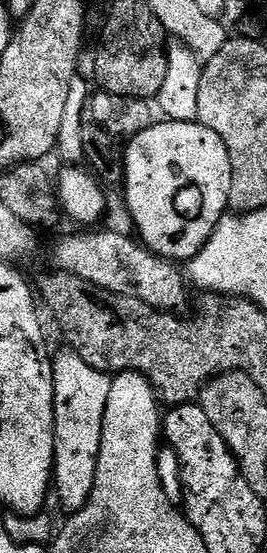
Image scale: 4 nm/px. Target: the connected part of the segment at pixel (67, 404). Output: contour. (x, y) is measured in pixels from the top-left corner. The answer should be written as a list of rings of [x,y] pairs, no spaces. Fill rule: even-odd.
[[[70,348],[55,351],[52,358],[52,375],[54,376],[54,464],[52,481],[54,498],[60,501],[65,515],[77,514],[90,500],[94,492],[94,476],[98,472],[98,452],[102,448],[102,420],[106,416],[106,400],[110,400],[112,378],[98,368],[90,368],[82,356]]]

